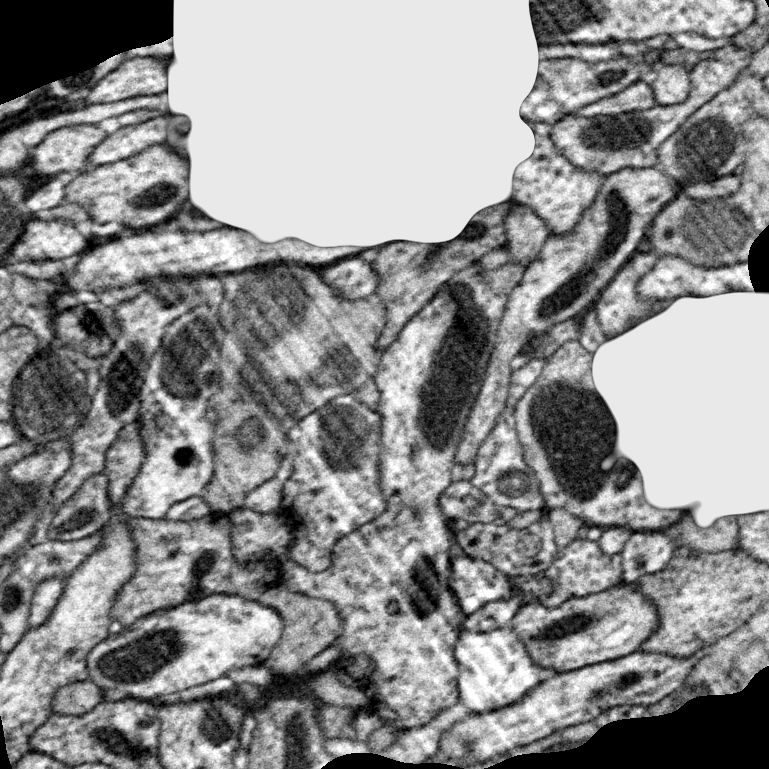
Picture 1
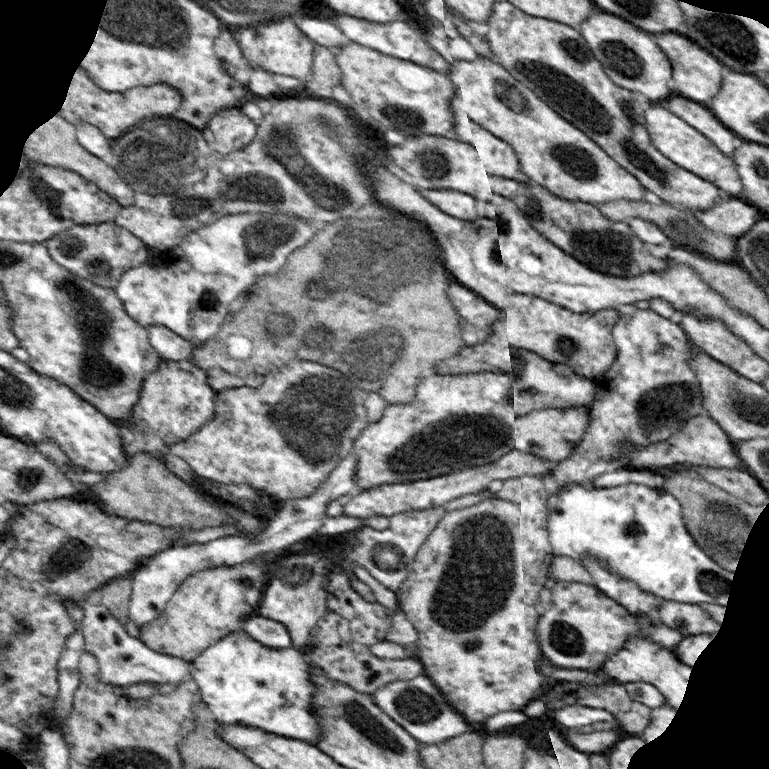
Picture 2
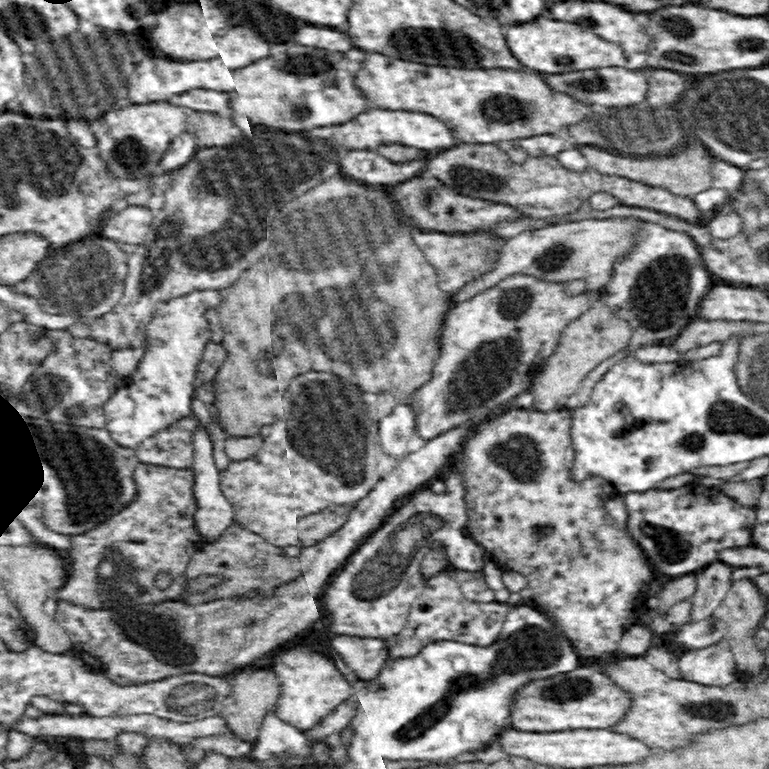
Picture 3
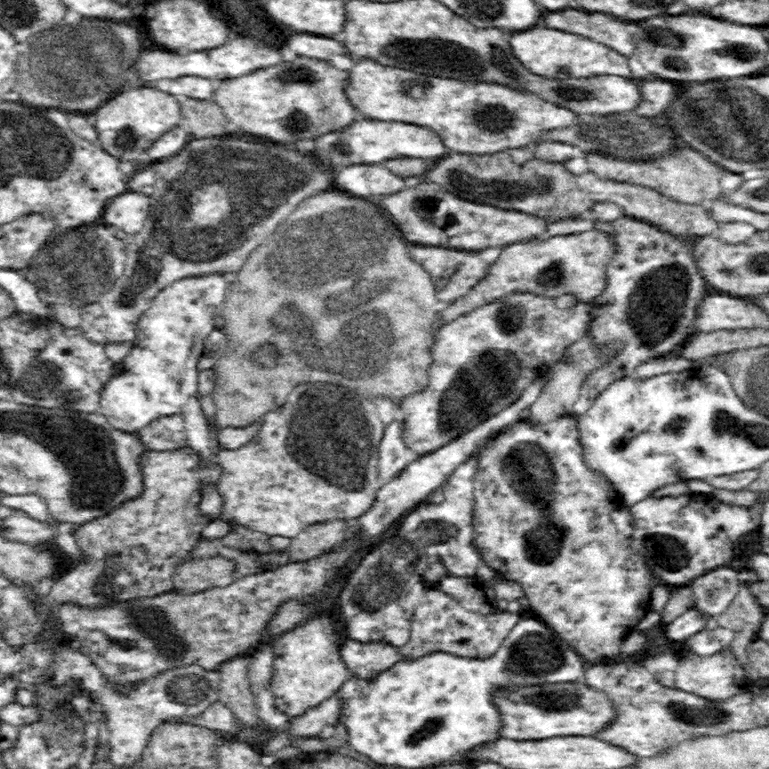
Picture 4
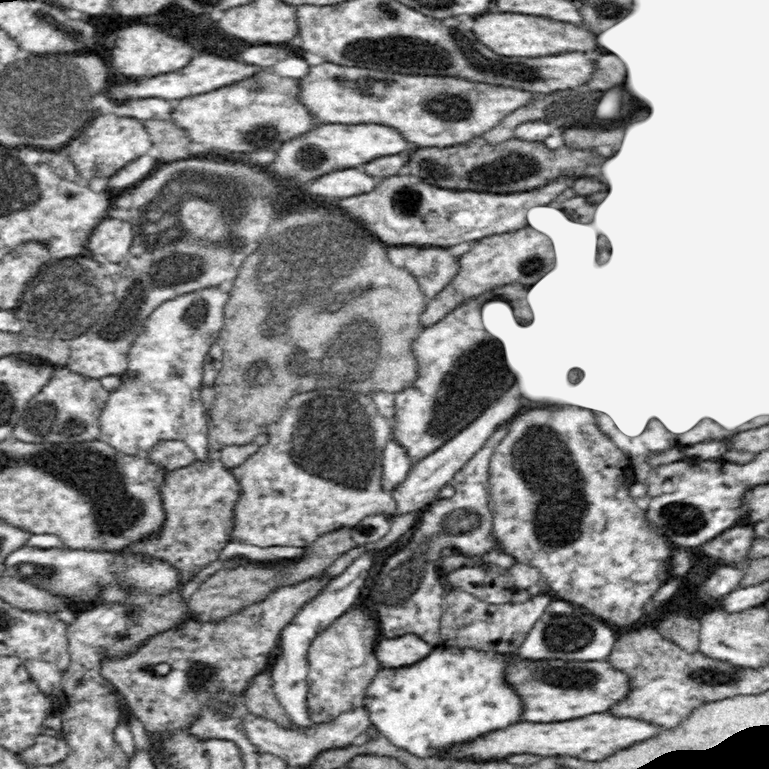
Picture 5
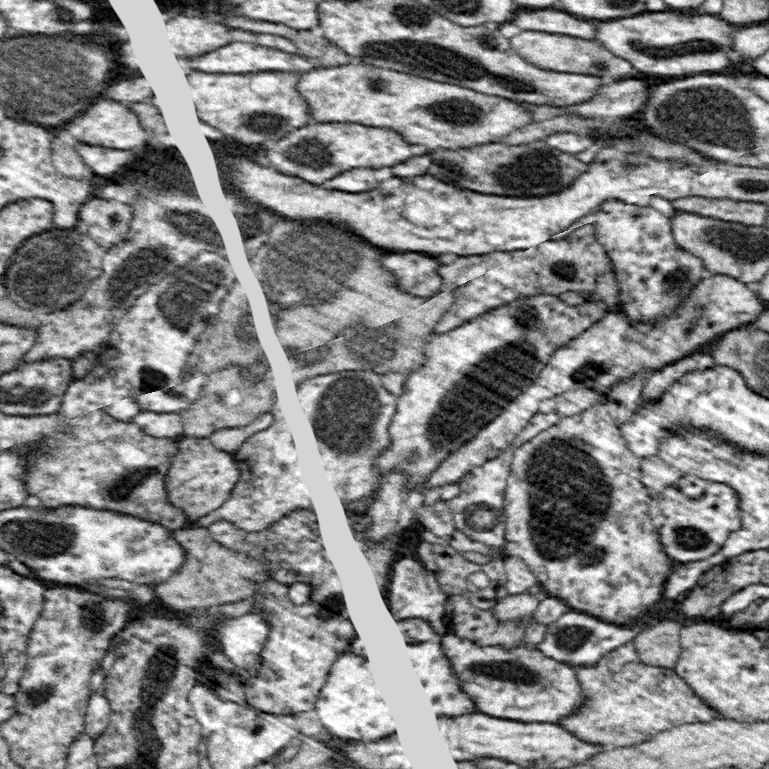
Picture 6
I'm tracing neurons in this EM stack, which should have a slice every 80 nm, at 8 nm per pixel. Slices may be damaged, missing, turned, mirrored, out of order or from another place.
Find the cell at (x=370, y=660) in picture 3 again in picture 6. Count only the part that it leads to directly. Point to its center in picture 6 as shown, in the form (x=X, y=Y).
(x=414, y=629)

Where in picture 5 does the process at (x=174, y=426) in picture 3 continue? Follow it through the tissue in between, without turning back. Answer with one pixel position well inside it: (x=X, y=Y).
(x=171, y=455)

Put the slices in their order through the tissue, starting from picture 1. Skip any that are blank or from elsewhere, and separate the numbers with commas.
1, 6, 2, 5, 4, 3

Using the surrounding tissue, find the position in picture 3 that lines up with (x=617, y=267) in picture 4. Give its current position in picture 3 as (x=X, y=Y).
(x=615, y=257)

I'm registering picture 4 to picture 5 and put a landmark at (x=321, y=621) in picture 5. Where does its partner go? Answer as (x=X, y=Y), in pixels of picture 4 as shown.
(x=295, y=613)

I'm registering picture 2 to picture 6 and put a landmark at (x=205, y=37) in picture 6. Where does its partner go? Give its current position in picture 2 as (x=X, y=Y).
(x=371, y=8)

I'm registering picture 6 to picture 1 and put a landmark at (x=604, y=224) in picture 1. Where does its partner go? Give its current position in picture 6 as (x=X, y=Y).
(x=677, y=315)

